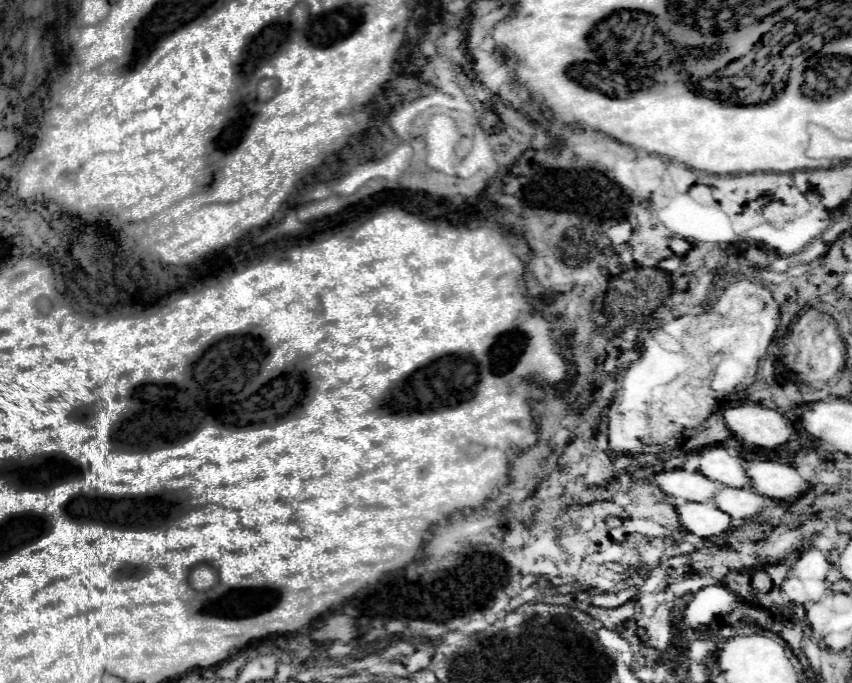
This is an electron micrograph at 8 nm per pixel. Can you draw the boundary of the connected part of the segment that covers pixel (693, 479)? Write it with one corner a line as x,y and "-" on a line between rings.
682,468
654,474
650,482
654,482
662,492
666,492
674,500
692,500
692,502
710,502
722,488
722,484
708,480
704,474
688,472

